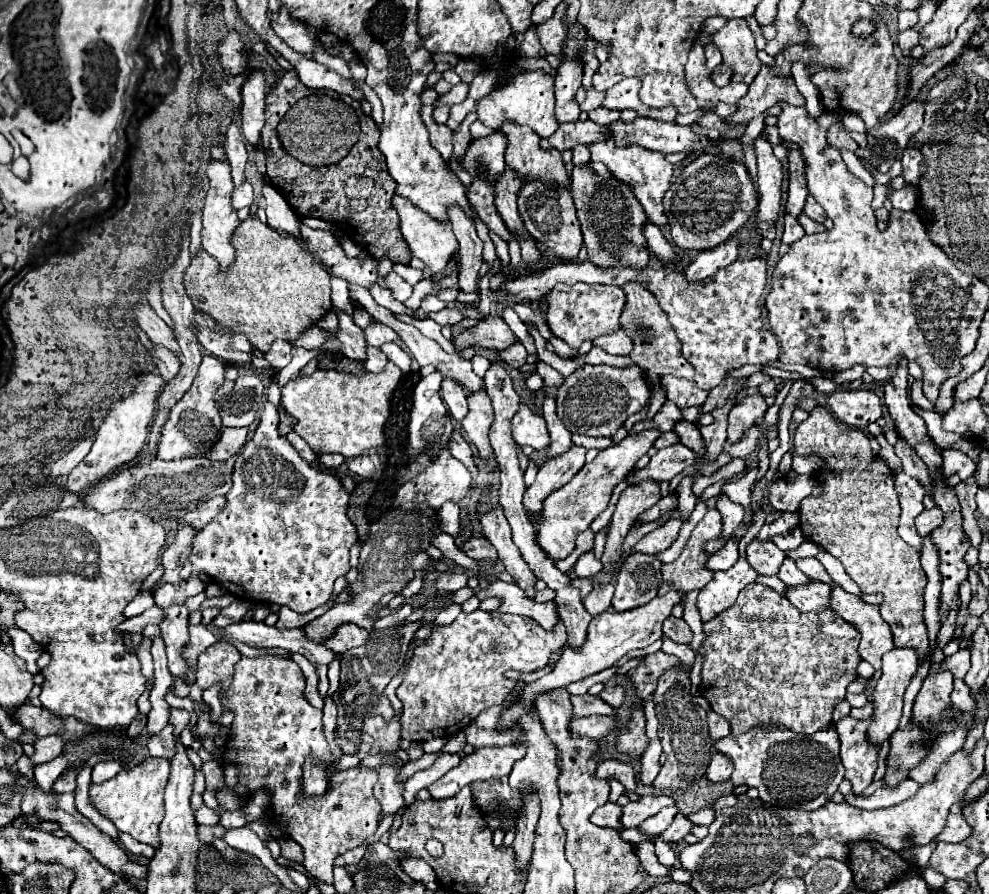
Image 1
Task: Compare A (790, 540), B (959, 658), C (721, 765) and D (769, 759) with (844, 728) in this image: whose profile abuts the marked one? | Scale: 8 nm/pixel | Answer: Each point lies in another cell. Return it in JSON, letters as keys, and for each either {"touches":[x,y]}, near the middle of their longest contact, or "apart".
{"A":"apart","B":"apart","C":"apart","D":{"touches":[839,751]}}

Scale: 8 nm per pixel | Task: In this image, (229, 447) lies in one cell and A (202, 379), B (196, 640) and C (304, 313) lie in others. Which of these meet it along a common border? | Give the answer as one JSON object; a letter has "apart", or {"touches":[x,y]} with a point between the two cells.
{"A":{"touches":[214,442]},"B":"apart","C":"apart"}

